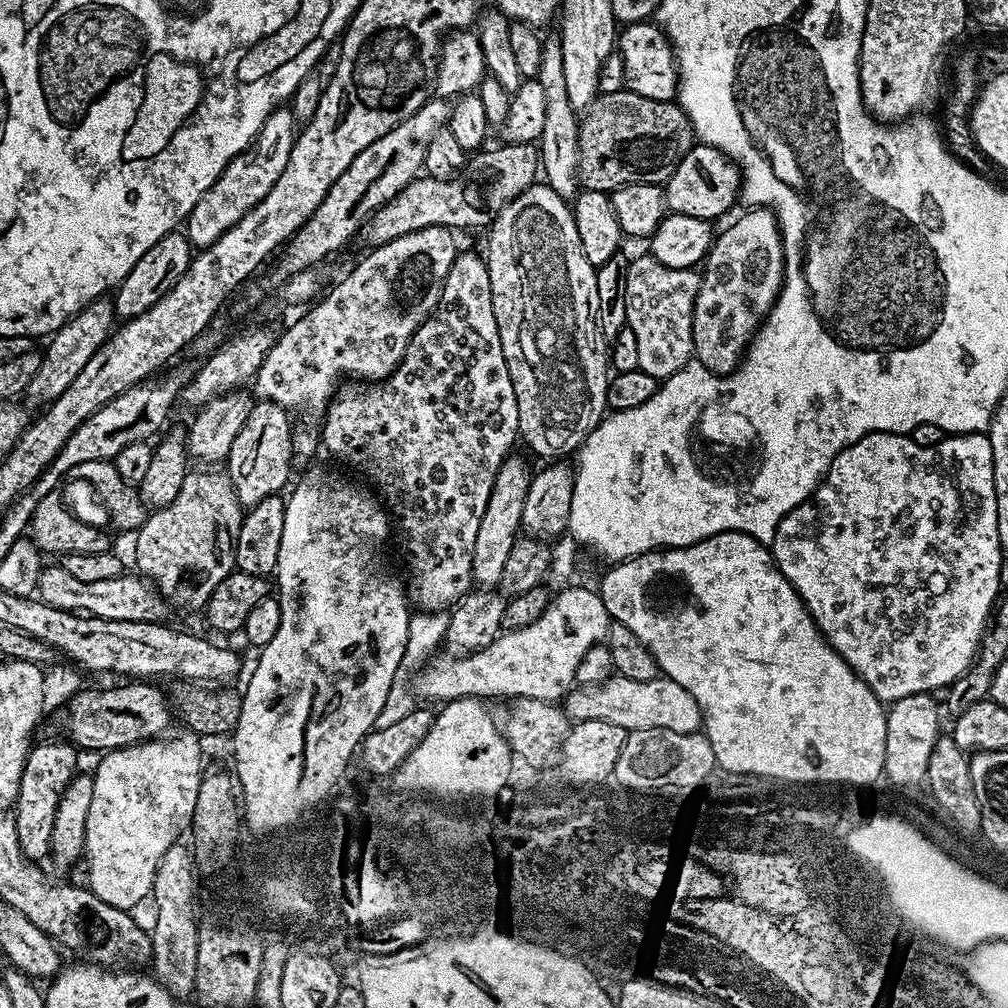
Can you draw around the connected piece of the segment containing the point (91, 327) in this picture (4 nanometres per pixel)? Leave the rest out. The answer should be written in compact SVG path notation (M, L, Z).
M101 298L90 301L79 314L66 321L58 331L53 332L47 341L48 349L43 349L40 357L38 374L34 374L34 378L27 384L24 395L25 405L46 406L58 399L74 378L78 378L82 366L86 366L86 362L90 362L96 351L108 341L117 320L113 301Z

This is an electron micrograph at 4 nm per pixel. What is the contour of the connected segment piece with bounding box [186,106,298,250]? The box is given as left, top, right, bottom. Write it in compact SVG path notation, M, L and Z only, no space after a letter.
M278 107L268 115L266 122L258 130L256 139L228 163L214 186L210 186L210 190L206 190L202 198L198 198L194 210L190 210L186 221L186 235L193 249L203 250L218 242L218 238L222 238L226 230L235 226L255 204L262 202L262 198L270 194L274 182L278 182L282 170L286 170L286 162L290 162L290 150L297 135L298 125L291 107Z

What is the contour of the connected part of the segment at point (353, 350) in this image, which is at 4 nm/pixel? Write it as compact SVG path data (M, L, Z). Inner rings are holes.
M430 226L373 247L369 251L372 253L345 280L338 281L328 293L325 291L307 309L309 312L301 320L294 321L285 332L281 331L277 335L276 343L265 354L264 361L257 370L254 379L255 399L272 400L292 414L309 412L316 416L312 418L320 418L332 403L339 376L359 378L364 382L387 380L404 361L406 346L418 326L422 326L422 322L436 311L444 279L458 255L456 240L452 236L455 236L453 229Z

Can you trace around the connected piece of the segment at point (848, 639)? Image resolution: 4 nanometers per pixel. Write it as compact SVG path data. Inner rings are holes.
M871 432L862 437L858 442L854 442L849 448L844 448L834 458L834 462L828 467L828 472L824 475L820 485L812 491L811 496L806 497L799 506L794 510L790 510L790 514L786 514L786 518L782 518L782 522L777 526L774 534L774 542L770 546L773 561L777 568L786 579L790 582L790 586L794 586L794 590L802 598L802 602L808 607L809 614L812 615L812 621L820 627L820 632L828 640L828 644L847 664L856 671L866 682L866 686L870 686L870 690L874 690L874 694L879 700L885 702L895 702L913 696L919 692L935 693L935 688L940 690L947 689L949 684L963 674L967 668L975 661L976 652L980 649L980 639L984 633L984 627L989 616L992 615L992 609L997 603L1000 592L1000 555L1002 549L998 542L998 510L996 509L996 499L994 498L994 462L992 461L992 451L990 450L990 442L984 432L965 432L963 434L948 434L937 442L933 448L927 448L924 444L912 440L911 435L901 434L898 432Z

